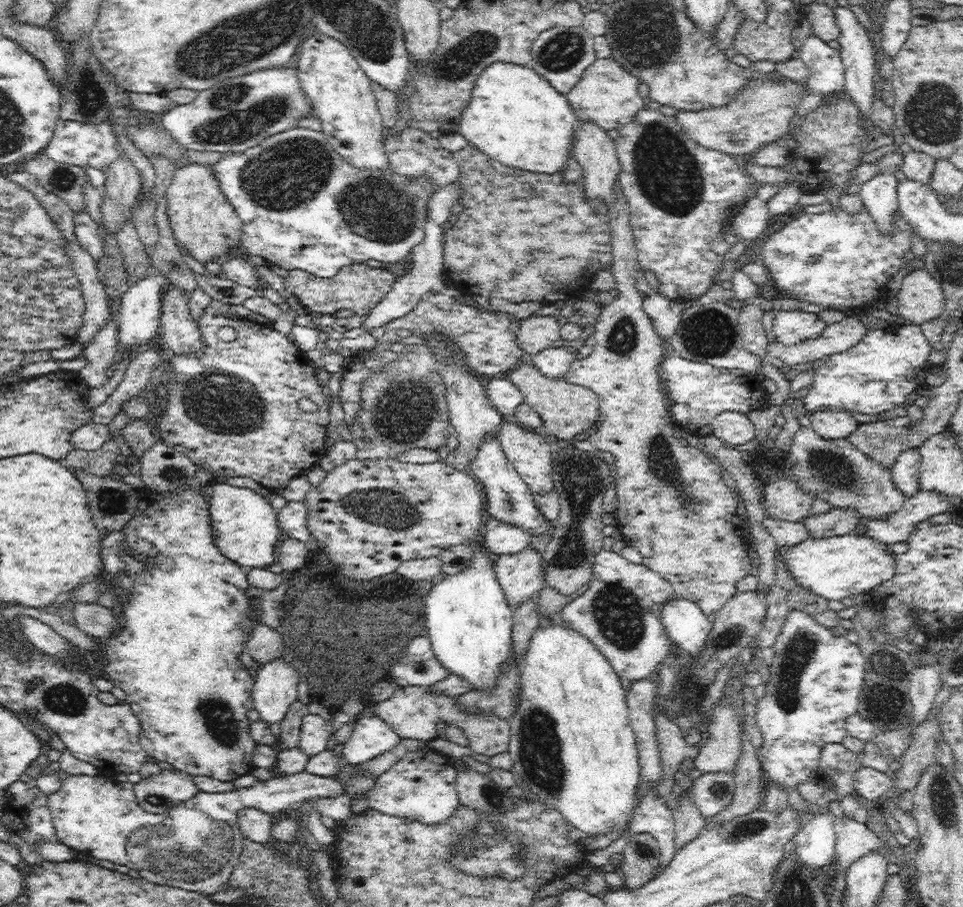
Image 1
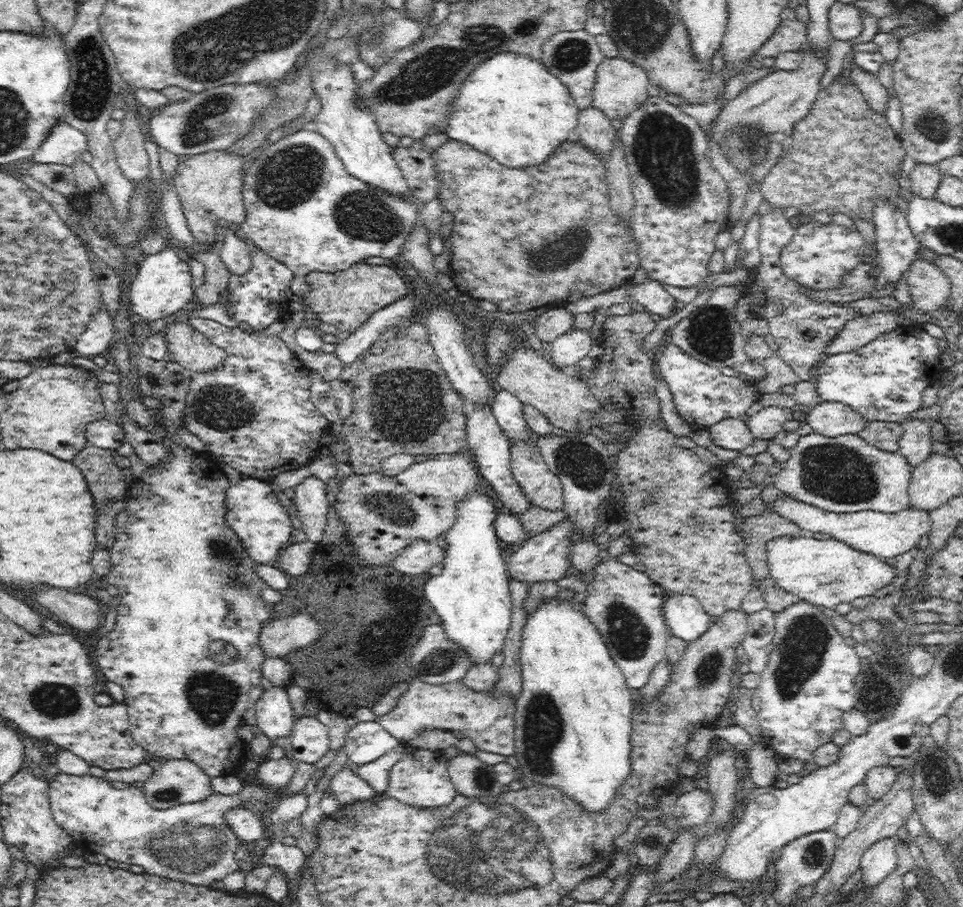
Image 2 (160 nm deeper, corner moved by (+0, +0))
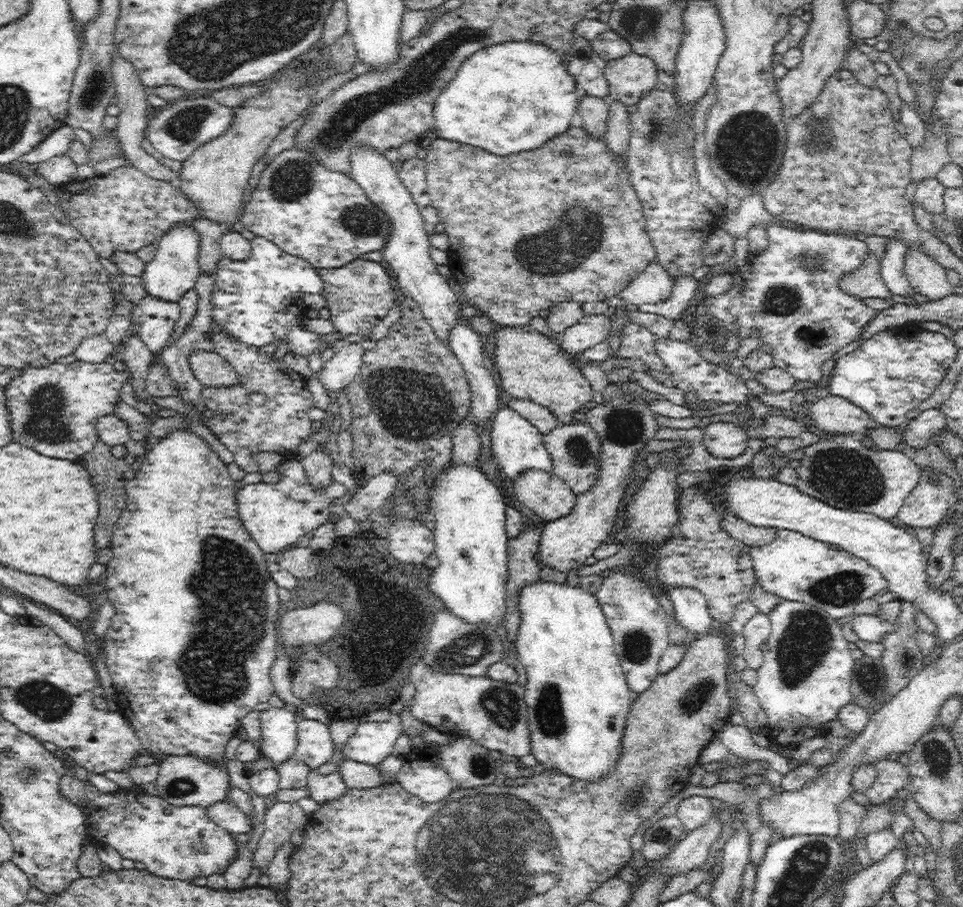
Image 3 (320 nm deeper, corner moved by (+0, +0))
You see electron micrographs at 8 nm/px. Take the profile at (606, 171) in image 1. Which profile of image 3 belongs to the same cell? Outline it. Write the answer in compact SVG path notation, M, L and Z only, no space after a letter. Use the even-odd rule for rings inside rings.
M580 95L577 114L582 117L584 130L594 137L604 136L607 129L607 121L611 104L606 98Z

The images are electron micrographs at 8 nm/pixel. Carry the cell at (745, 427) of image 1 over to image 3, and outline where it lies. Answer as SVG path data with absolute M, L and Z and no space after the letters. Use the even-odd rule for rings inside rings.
M714 422L704 428L703 445L718 458L736 458L744 454L749 436L746 429L732 422Z

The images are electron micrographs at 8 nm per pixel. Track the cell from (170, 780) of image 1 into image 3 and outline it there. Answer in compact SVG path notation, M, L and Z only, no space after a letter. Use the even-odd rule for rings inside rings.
M168 755L159 761L160 770L156 778L157 794L169 804L175 806L200 806L210 807L221 801L227 800L228 771L225 767L218 767L206 759L200 759L192 755L174 756Z

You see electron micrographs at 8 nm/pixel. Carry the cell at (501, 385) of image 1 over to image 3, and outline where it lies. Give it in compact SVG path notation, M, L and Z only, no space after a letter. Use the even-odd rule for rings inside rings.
M507 405L498 408L493 416L491 430L492 452L500 472L513 482L524 470L545 470L553 472L552 457L544 447L544 435L521 414Z

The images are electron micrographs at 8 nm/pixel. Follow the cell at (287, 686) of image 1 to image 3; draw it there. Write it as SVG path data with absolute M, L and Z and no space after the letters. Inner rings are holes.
M288 706L271 707L260 714L261 738L259 750L271 760L271 766L278 768L282 762L294 756L297 744L297 720Z

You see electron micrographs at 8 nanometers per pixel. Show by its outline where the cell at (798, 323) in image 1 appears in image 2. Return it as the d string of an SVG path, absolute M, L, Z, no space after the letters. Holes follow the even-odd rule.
M774 206L766 214L759 216L759 251L761 261L758 263L758 266L755 266L755 268L750 271L749 277L739 288L741 292L751 294L751 305L754 306L754 308L758 308L758 310L762 308L762 314L758 314L757 317L768 321L770 327L769 334L772 334L775 344L778 345L776 351L777 355L792 368L800 381L804 381L813 379L810 370L812 370L814 365L818 366L820 364L820 356L826 353L826 348L829 346L830 340L834 340L834 338L838 336L838 332L842 331L847 323L850 323L860 314L851 307L838 306L837 303L818 301L812 299L812 297L808 297L806 291L802 291L804 287L802 287L798 281L794 281L784 275L784 271L782 271L782 267L780 266L780 254L782 248L792 240L795 230L788 221L789 218L783 213L785 209L786 208L781 208L781 206Z

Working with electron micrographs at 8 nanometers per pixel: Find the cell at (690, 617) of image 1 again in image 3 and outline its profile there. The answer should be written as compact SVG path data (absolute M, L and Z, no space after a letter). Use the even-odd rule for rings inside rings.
M669 588L665 591L674 605L676 621L686 631L700 635L709 632L713 618L702 592L696 588Z

